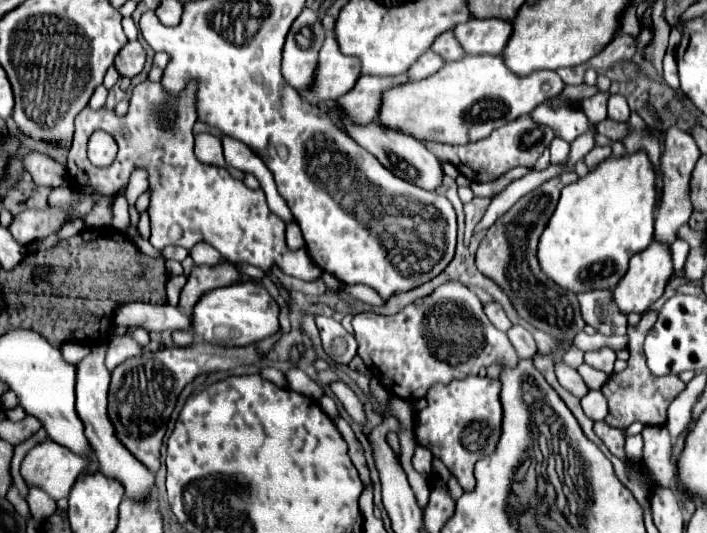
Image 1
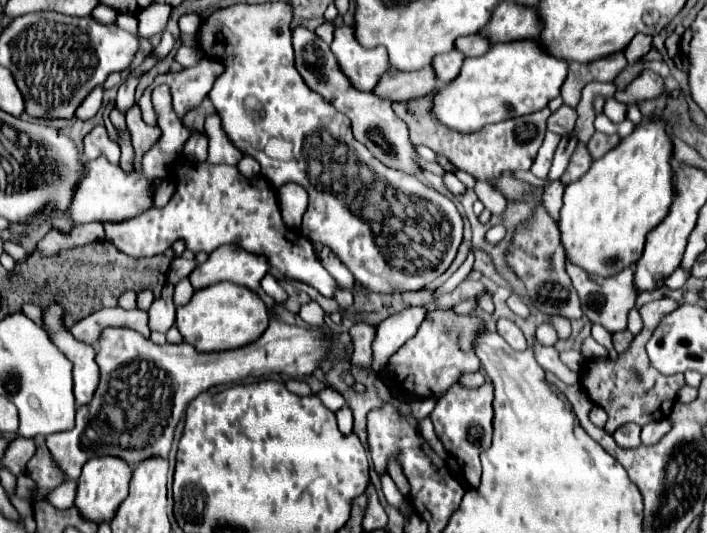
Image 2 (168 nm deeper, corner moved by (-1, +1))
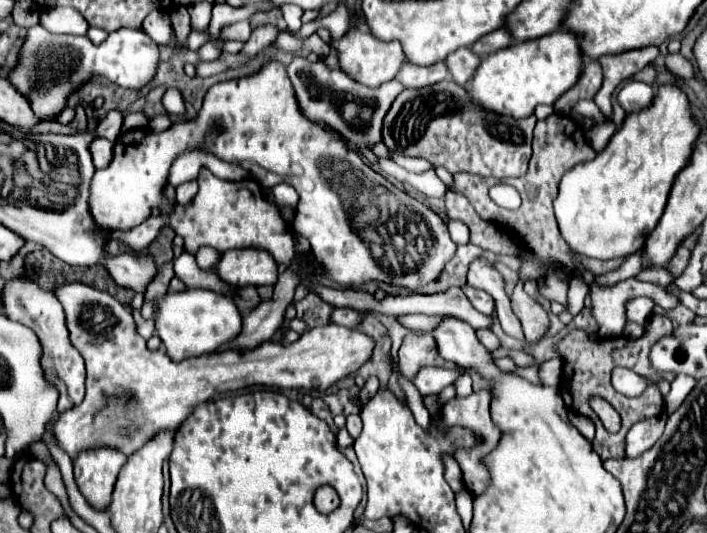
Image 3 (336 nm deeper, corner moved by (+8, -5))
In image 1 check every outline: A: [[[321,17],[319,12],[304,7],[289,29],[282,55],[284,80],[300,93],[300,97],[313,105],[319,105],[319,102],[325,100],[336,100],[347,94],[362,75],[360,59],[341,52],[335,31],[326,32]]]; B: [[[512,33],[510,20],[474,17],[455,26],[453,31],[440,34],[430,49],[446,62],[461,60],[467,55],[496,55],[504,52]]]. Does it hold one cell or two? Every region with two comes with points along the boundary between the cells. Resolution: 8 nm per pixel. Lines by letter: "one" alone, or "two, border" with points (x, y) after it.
A: two, border (326, 32), (318, 52), (313, 83), (309, 88), (300, 93)
B: two, border (451, 31), (454, 33), (454, 37), (462, 49), (468, 54)

